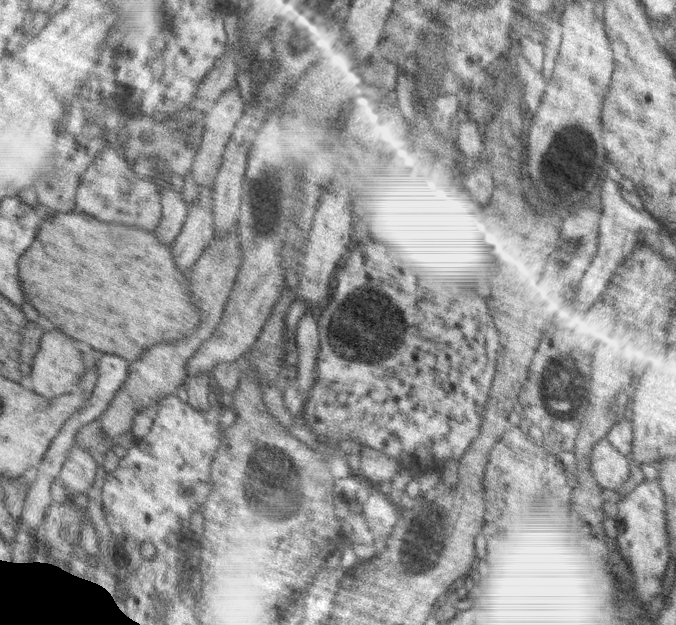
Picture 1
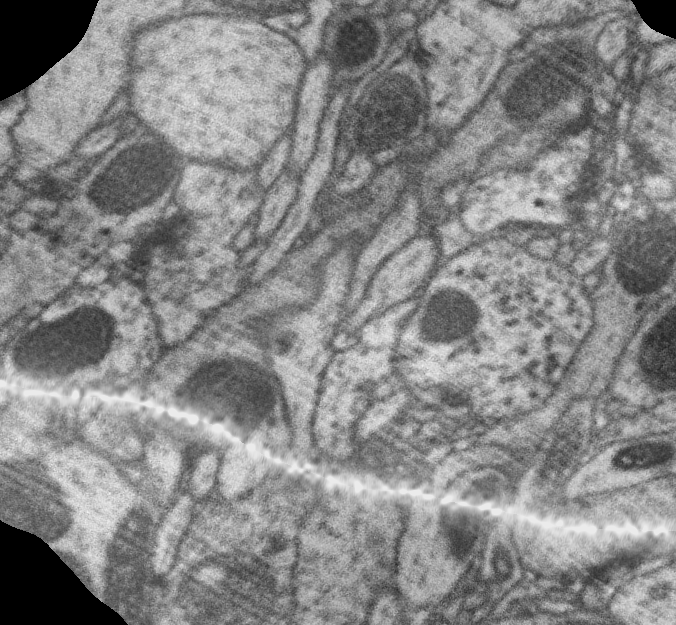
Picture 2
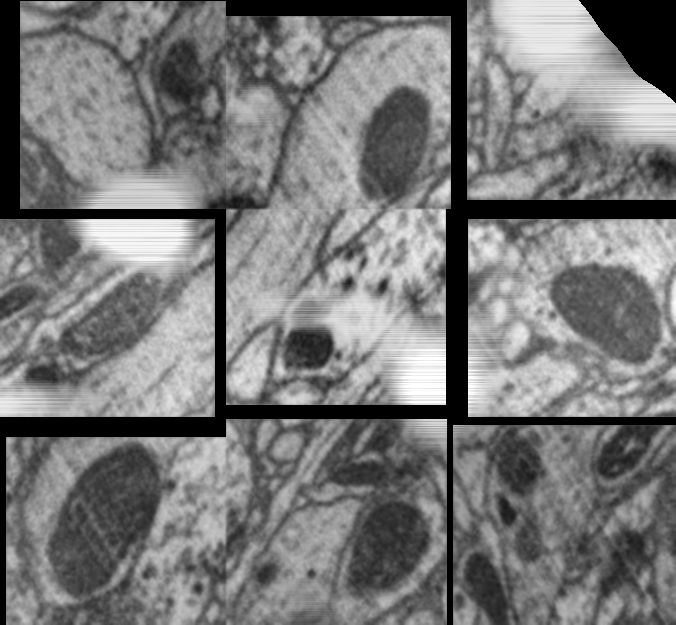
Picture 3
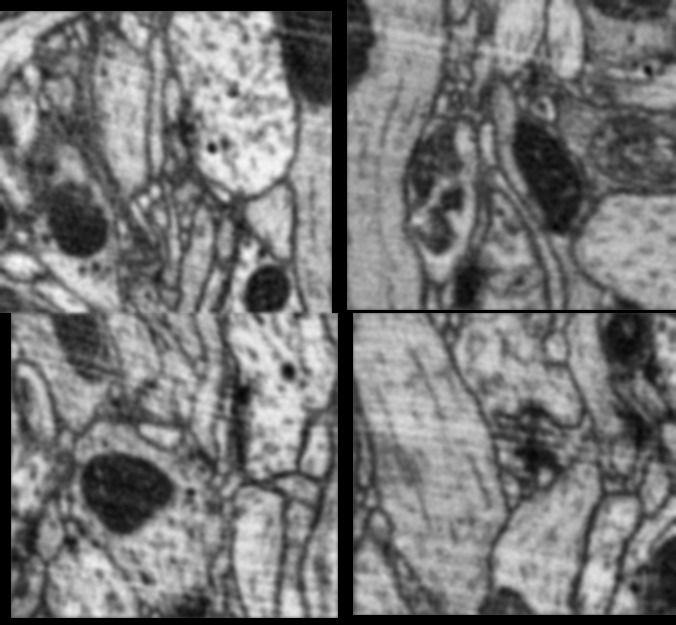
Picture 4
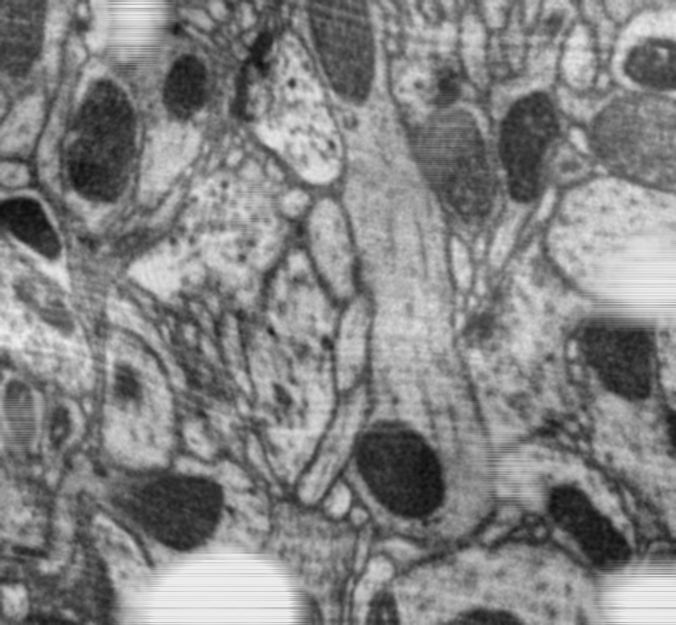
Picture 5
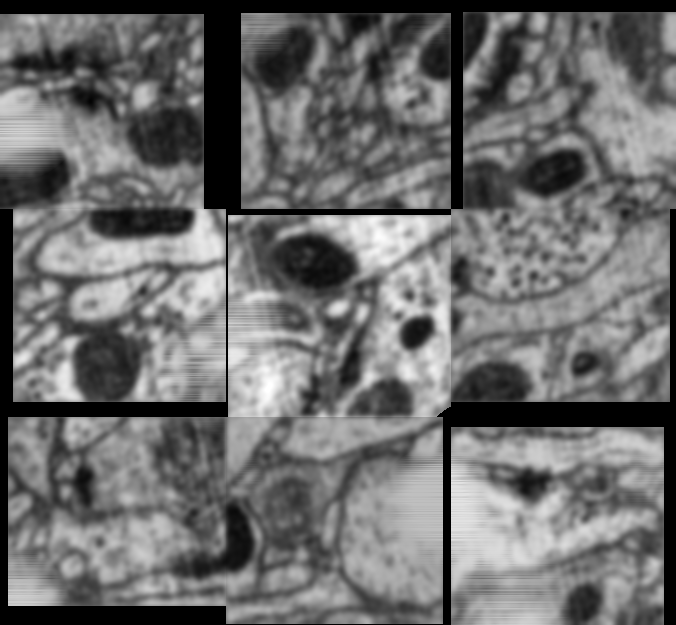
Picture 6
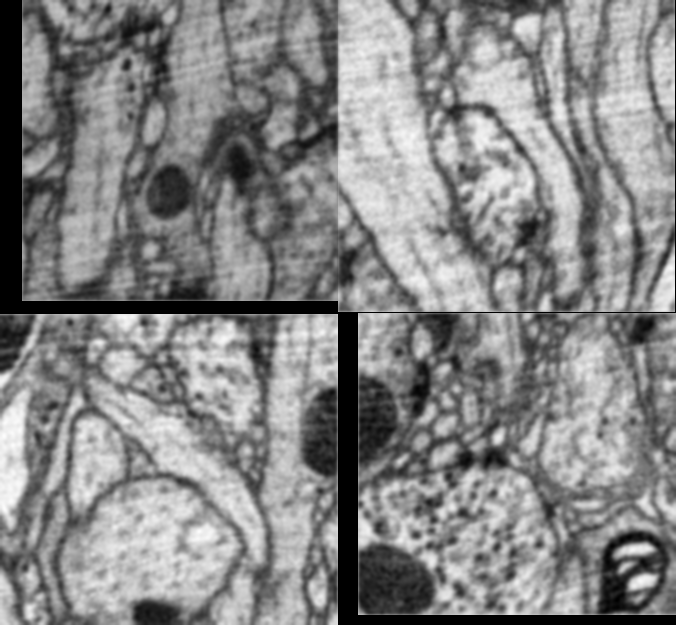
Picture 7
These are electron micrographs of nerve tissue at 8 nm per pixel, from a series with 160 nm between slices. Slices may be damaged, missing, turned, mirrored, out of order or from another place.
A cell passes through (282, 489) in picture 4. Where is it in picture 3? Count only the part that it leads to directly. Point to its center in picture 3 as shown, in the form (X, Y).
(497, 93)

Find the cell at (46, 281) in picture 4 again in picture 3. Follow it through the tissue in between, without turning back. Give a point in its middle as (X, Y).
(468, 463)

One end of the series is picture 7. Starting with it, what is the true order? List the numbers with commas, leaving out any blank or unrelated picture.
7, 1, 6, 2, 5, 3, 4

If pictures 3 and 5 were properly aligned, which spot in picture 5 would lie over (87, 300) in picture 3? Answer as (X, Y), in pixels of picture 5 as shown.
(491, 146)

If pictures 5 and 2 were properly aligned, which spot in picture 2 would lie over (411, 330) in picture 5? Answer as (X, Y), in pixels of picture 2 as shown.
(303, 276)

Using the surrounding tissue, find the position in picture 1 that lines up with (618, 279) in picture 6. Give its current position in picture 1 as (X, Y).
(517, 332)

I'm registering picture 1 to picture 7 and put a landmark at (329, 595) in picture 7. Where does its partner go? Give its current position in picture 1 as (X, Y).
(321, 308)

